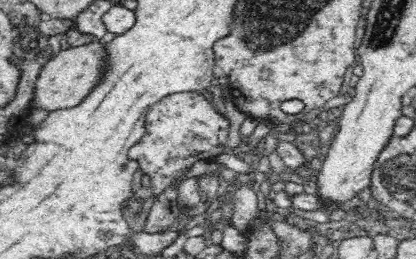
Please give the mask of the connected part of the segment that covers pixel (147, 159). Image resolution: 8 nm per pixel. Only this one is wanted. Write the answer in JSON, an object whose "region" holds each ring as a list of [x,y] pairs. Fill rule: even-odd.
{"region":[[[184,92],[169,95],[156,102],[145,117],[145,135],[141,141],[129,149],[130,158],[138,163],[142,171],[143,185],[137,198],[152,199],[160,204],[160,197],[166,191],[178,191],[186,181],[188,169],[182,169],[182,159],[202,159],[208,161],[229,151],[228,133],[230,122],[220,114],[206,92]]]}

